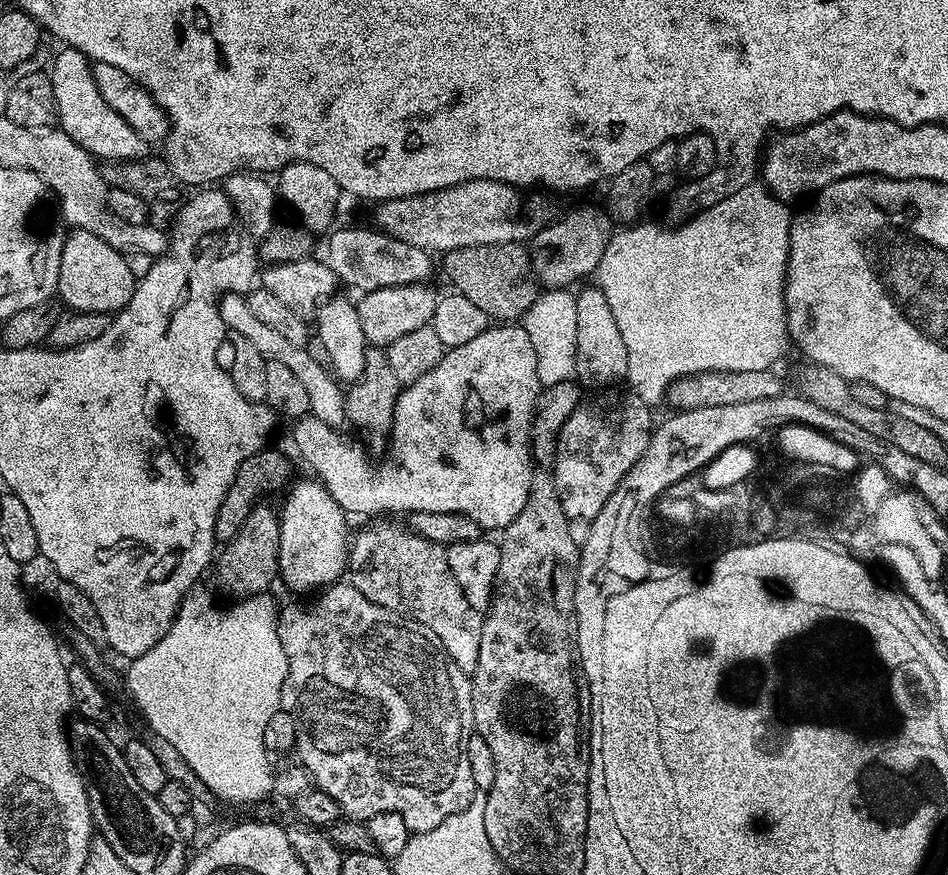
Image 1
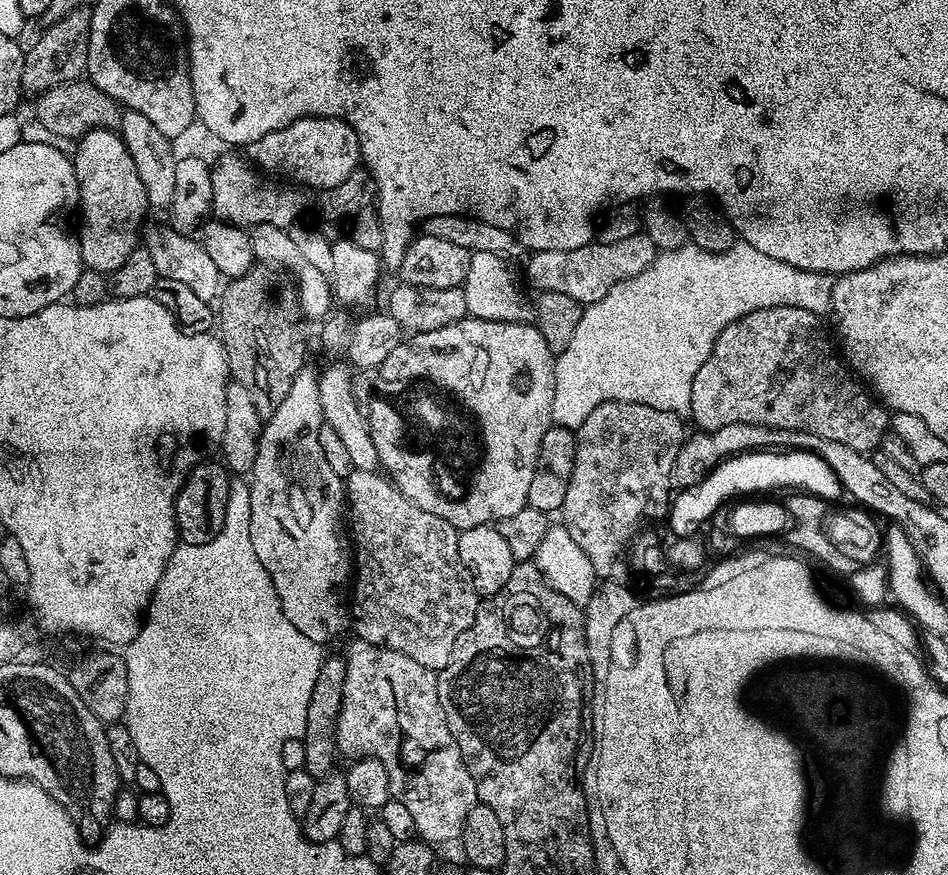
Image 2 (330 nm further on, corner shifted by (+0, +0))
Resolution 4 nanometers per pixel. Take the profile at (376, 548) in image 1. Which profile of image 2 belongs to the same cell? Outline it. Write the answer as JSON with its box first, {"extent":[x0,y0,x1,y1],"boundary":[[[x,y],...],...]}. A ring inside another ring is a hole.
{"extent":[346,468,481,670],"boundary":[[[353,468],[346,477],[346,512],[350,517],[350,540],[354,545],[354,583],[350,588],[350,628],[356,631],[355,635],[359,639],[371,644],[382,644],[390,650],[398,650],[414,662],[422,666],[439,670],[450,662],[450,654],[454,650],[454,642],[476,621],[476,612],[480,608],[481,597],[475,588],[466,579],[466,573],[462,562],[458,558],[458,538],[460,532],[450,522],[438,518],[438,514],[430,514],[430,510],[422,510],[422,506],[414,506],[406,494],[402,494],[396,489],[396,485],[388,479],[387,475],[379,471],[358,470]]]}

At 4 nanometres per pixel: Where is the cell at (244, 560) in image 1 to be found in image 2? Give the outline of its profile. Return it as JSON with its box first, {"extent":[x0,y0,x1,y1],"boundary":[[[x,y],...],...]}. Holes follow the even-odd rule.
{"extent":[218,266,306,422],"boundary":[[[253,266],[237,280],[228,280],[226,287],[219,293],[218,335],[224,347],[228,374],[235,383],[246,386],[250,398],[254,398],[254,407],[258,410],[261,421],[266,422],[272,417],[274,410],[282,406],[294,378],[298,378],[298,374],[306,366],[303,323],[305,321],[302,319],[296,285],[283,271],[275,267]]]}

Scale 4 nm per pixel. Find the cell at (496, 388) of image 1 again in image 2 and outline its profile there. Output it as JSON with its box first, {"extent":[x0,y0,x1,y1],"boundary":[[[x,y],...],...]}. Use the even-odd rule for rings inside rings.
{"extent":[378,318,556,530],"boundary":[[[465,318],[450,326],[442,326],[442,330],[418,332],[401,339],[393,352],[386,357],[378,369],[378,376],[388,376],[388,380],[400,380],[400,376],[432,376],[440,380],[440,384],[448,384],[455,392],[460,392],[476,412],[480,412],[480,420],[484,420],[484,432],[488,436],[488,461],[484,463],[484,472],[480,472],[480,480],[476,480],[476,488],[472,488],[472,496],[462,502],[440,500],[436,492],[432,492],[432,484],[428,484],[424,475],[414,471],[410,458],[394,454],[389,448],[380,449],[380,468],[396,489],[414,506],[422,506],[422,510],[430,510],[430,514],[438,514],[446,522],[453,524],[458,530],[490,524],[499,525],[502,518],[511,518],[518,510],[528,507],[530,482],[534,482],[534,470],[538,462],[538,446],[542,446],[542,434],[553,427],[552,403],[556,389],[556,365],[554,353],[546,346],[546,338],[540,333],[535,323],[525,322],[486,322]]]}

